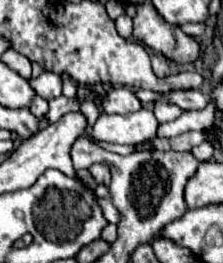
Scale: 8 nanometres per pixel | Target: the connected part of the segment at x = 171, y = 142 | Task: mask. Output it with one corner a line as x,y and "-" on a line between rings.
185,132
175,138
153,138
153,146
157,150
191,150
193,146
199,146
205,140
205,132

